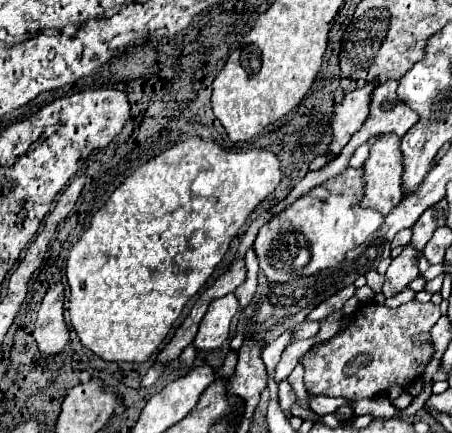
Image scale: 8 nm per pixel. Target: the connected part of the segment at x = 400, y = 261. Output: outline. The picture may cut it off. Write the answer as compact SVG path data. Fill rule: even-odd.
M405 246L405 250L401 252L401 256L397 256L391 266L385 272L385 282L383 282L383 296L395 296L401 290L407 288L407 284L411 280L415 280L419 276L417 270L417 250L413 246Z

